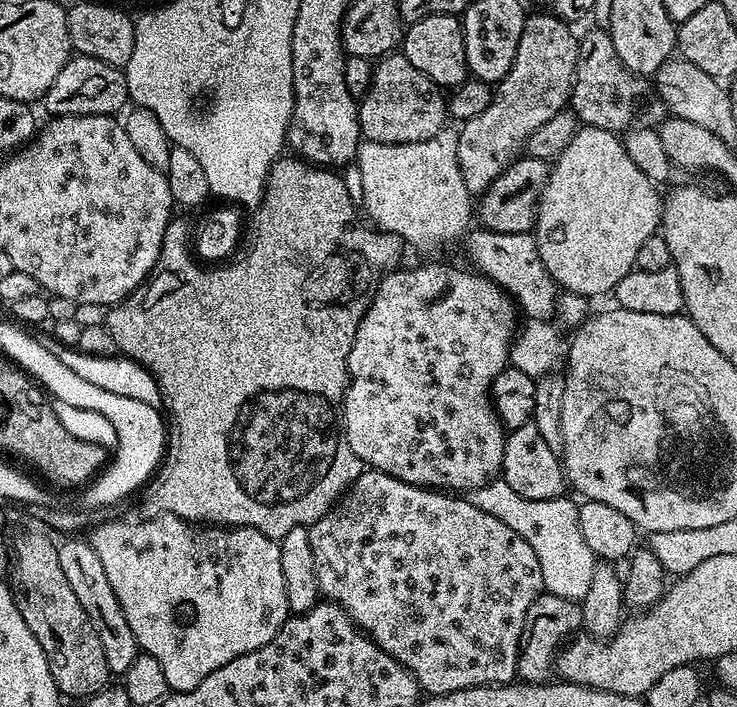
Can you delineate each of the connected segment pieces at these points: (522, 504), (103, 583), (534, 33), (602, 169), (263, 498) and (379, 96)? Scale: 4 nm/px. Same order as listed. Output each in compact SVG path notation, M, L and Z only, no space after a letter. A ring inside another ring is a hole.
M502 478L467 489L466 498L478 506L478 510L498 518L498 522L506 522L514 534L522 534L522 538L530 542L534 555L538 557L538 566L542 566L544 591L577 602L586 598L598 557L592 553L590 546L586 546L586 538L582 538L582 530L578 527L577 501L568 500L567 495L559 496L557 500L522 498L522 494L506 486Z
M74 538L61 539L64 541L59 541L58 544L58 562L62 565L62 574L65 576L66 582L70 582L70 590L74 590L78 602L82 602L82 610L86 610L86 614L90 618L90 622L98 634L98 642L102 642L102 651L106 654L106 666L109 673L123 674L126 670L130 670L130 666L138 654L134 630L130 630L130 622L126 618L126 614L122 614L122 606L118 602L117 596L114 595L114 586L110 586L110 582L106 578L106 569L102 567L102 561L99 560L98 554L94 554L92 543L87 539L70 539Z
M547 10L525 15L522 26L522 39L518 42L518 54L514 54L514 62L510 70L495 85L490 106L477 114L475 118L463 121L458 131L458 170L462 170L462 182L466 182L469 194L483 194L501 176L509 166L525 151L530 134L538 130L538 126L550 122L554 114L565 111L572 99L572 83L576 80L576 63L580 53L580 41L577 33L572 33L573 25Z
M577 127L574 138L568 143L566 150L562 150L562 154L551 165L548 181L544 184L544 189L540 195L540 203L536 209L534 237L538 254L541 255L546 270L549 271L559 287L564 292L577 292L579 296L585 298L593 298L592 296L600 296L603 292L611 293L615 290L618 282L622 282L622 278L626 278L626 274L636 268L638 249L642 247L642 242L646 242L646 238L657 235L658 229L661 227L662 192L661 196L660 192L661 189L653 184L650 178L646 178L646 174L642 170L638 170L638 166L634 166L634 158L630 158L630 154L626 154L623 139L617 133L607 132L601 128Z
M284 154L274 161L272 169L268 171L268 181L264 183L264 198L254 212L254 227L260 231L260 240L256 240L256 252L252 252L247 262L236 264L236 268L228 268L224 272L196 272L196 267L192 268L183 263L185 255L181 223L173 218L166 226L160 251L161 261L152 269L150 279L135 288L125 300L111 305L107 309L108 320L106 319L110 338L114 338L116 343L116 352L134 363L141 364L146 371L152 373L163 396L163 407L168 408L167 443L163 460L143 489L141 517L176 516L179 520L187 520L197 526L253 528L279 542L283 536L290 534L290 530L308 528L321 520L348 491L348 487L360 477L361 472L365 471L366 466L358 458L358 454L350 450L350 442L346 442L342 427L344 391L348 388L348 359L356 328L374 298L380 279L401 263L400 255L406 251L406 245L394 233L382 232L375 226L369 226L362 216L360 221L359 215L361 213L358 211L357 201L350 198L343 175L327 167L310 164L295 155Z
M389 54L379 57L372 70L372 81L368 92L359 97L360 134L364 140L386 142L387 144L405 144L406 142L426 142L426 138L434 138L446 126L448 105L445 93L439 84L435 84L418 66L410 66L410 62L402 54Z

